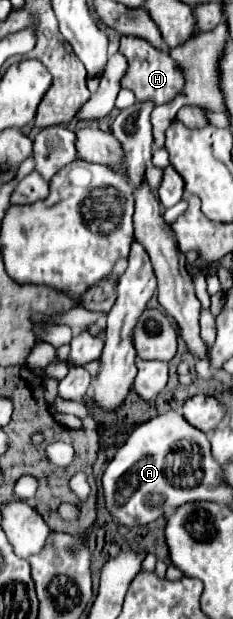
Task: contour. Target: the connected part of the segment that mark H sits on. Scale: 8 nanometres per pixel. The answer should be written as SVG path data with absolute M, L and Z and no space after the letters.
M123 36L121 38L121 52L129 60L129 68L121 80L121 86L129 88L139 102L141 100L155 100L157 104L165 104L183 88L183 74L167 50L157 50L149 42L145 42L137 36Z

